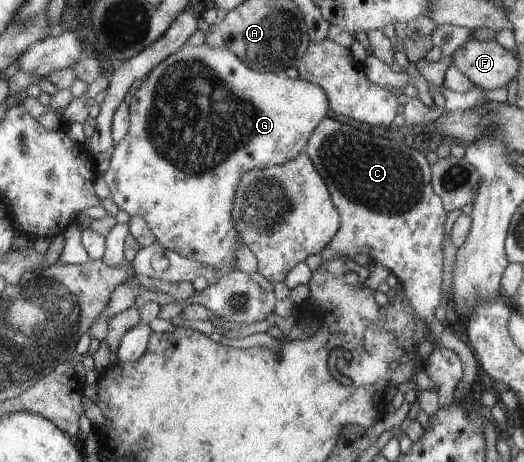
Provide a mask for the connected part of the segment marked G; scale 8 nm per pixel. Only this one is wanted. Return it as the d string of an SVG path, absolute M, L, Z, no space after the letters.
M206 44L198 46L184 45L176 53L162 61L152 72L147 74L141 86L136 90L129 106L129 129L126 136L115 144L112 152L110 165L103 176L105 178L110 197L119 206L119 210L128 212L130 218L142 217L150 227L152 234L156 237L158 244L165 249L177 252L180 256L190 261L198 261L200 264L211 267L218 279L225 277L236 270L236 249L243 242L243 238L235 226L233 206L236 202L236 186L242 182L245 172L254 169L268 169L276 165L282 166L285 162L294 160L300 153L306 150L309 138L315 132L322 118L328 112L325 90L318 84L303 79L290 79L284 74L262 73L246 66L233 51L211 47Z

